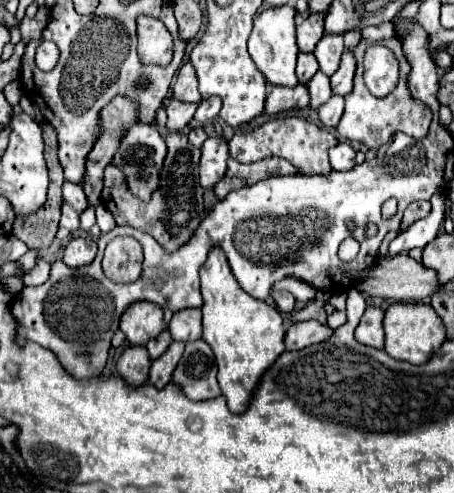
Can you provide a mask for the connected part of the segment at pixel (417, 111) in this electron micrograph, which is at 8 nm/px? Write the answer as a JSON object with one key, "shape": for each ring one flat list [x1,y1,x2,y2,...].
{"shape":[[393,37,389,39,387,43,391,43,393,47,397,47,397,53,399,53,399,63,401,63,401,77,399,77,399,83,397,83,397,89,393,93,389,93,387,97,379,99,379,97,373,97,369,93,369,89,365,87,363,80,364,65,363,57,365,51,371,43,361,39,359,45,353,49,353,55,357,59,357,71,355,71,355,79,353,79,353,91,349,95,345,95,345,113,337,125,337,133,345,139,355,139,355,141,361,141,365,143,369,149,377,149,379,145,387,143,389,137,393,133,399,133,403,131,413,137,413,139,423,139,428,133,429,123,432,120,431,109,427,109,427,105,421,103,421,101,415,101,407,89,407,75,409,75,409,69,411,65,407,63,405,59,405,53,401,49,401,43]]}

